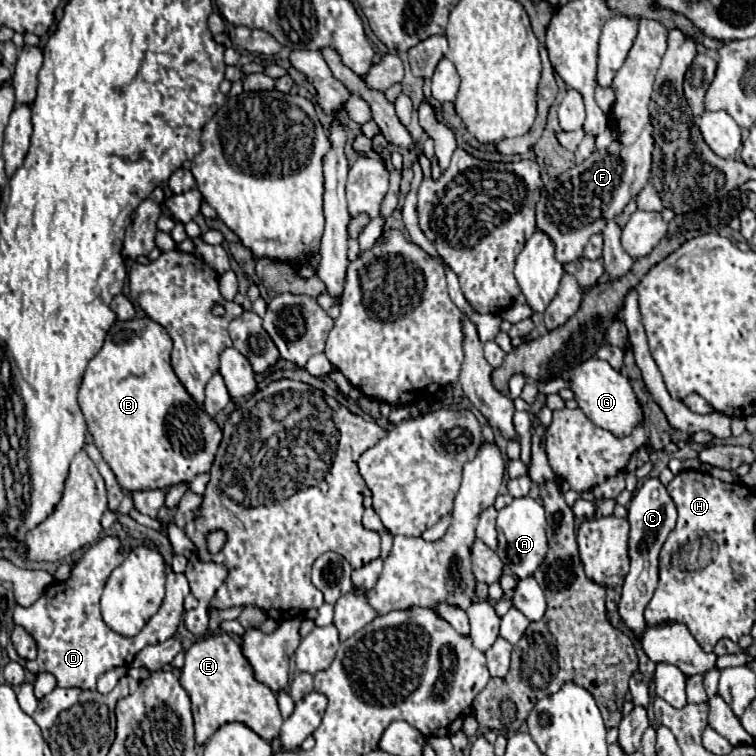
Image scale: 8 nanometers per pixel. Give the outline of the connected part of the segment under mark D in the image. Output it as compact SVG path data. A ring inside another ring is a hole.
M102 541L92 545L88 553L84 551L74 563L68 579L52 583L46 593L32 607L16 607L14 623L22 625L38 645L36 663L40 671L48 671L56 677L58 687L78 687L78 689L96 689L96 679L114 667L128 667L140 649L146 645L164 643L174 637L182 613L184 597L190 593L190 585L184 574L170 573L166 585L166 601L162 609L152 617L146 627L136 637L122 637L112 633L102 621L100 615L100 595L102 585L114 567L124 561L124 555L118 549L102 551Z

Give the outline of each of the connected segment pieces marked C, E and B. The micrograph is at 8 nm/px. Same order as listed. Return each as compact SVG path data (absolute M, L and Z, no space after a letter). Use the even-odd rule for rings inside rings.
M648 477L644 485L634 493L630 505L628 505L628 521L630 521L630 537L628 537L628 559L630 559L630 571L622 585L622 597L618 603L618 611L622 621L636 633L640 639L640 633L646 627L644 621L644 609L658 585L658 553L668 537L668 533L676 527L678 511L668 495L666 487L656 477Z
M228 633L204 637L196 641L190 649L186 649L180 685L192 699L196 743L206 743L212 733L228 721L240 721L248 725L266 741L274 741L276 737L280 737L282 715L278 709L278 701L266 685L260 685L254 679L252 667L240 653L240 645Z
M136 317L130 321L116 321L106 335L104 347L88 363L84 381L78 391L78 403L86 425L104 461L114 471L118 483L128 489L168 489L180 481L192 481L196 473L208 473L218 451L222 429L202 407L194 405L184 385L178 381L170 365L172 339L162 325L150 317Z

